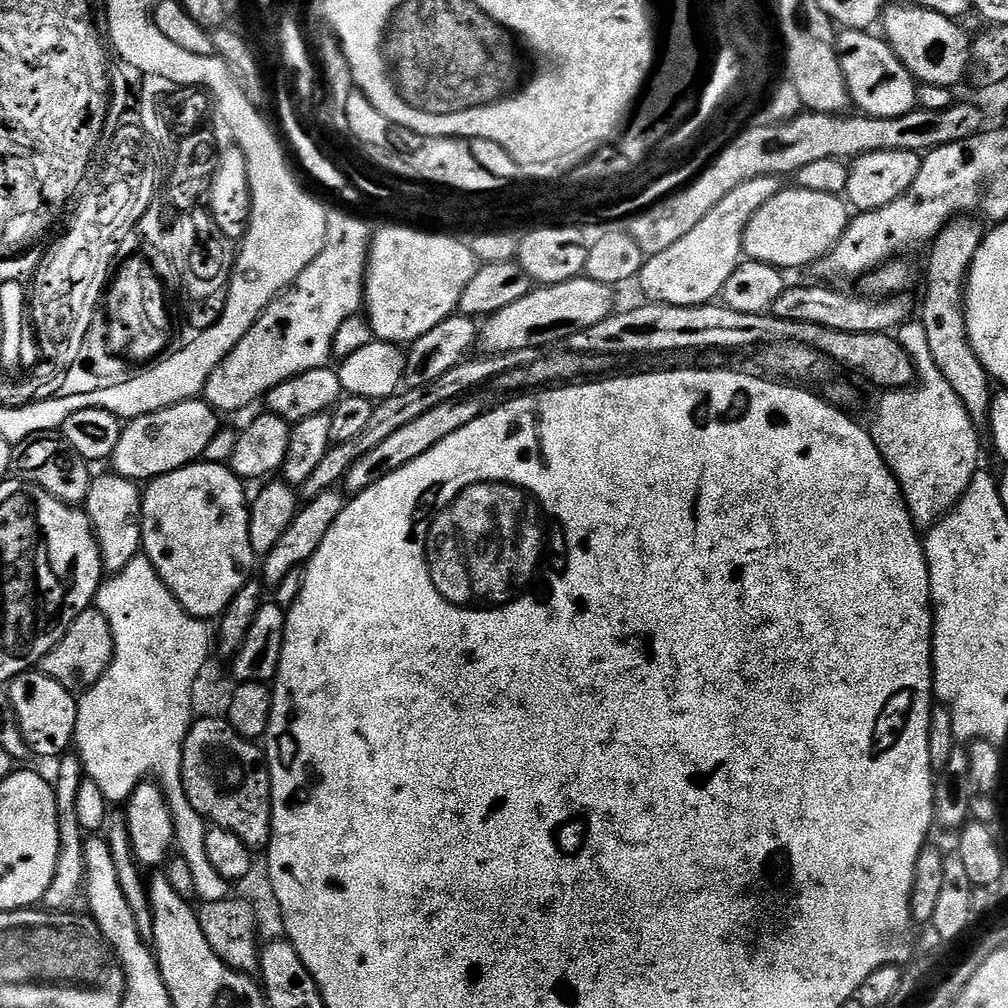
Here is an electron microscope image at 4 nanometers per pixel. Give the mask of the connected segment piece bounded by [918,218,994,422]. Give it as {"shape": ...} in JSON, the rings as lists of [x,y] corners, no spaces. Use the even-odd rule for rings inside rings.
{"shape":[[[954,218],[936,235],[930,245],[932,253],[928,256],[928,285],[924,288],[924,305],[918,308],[918,320],[926,330],[926,342],[930,345],[935,365],[942,372],[942,378],[946,378],[950,384],[950,390],[954,390],[954,394],[962,400],[962,406],[970,418],[977,422],[988,419],[994,384],[968,342],[964,318],[964,285],[974,262],[974,254],[978,254],[978,246],[985,235],[985,225],[976,218]]]}

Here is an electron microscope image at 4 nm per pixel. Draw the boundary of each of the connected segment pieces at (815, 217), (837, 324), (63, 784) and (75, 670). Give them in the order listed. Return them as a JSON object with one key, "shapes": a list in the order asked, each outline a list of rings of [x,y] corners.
{"shapes":[[[[795,186],[785,187],[777,196],[770,198],[744,231],[743,255],[750,260],[757,260],[763,264],[769,264],[781,270],[788,268],[804,268],[815,265],[817,260],[821,260],[832,247],[842,238],[842,234],[848,228],[850,219],[850,208],[839,196],[830,194],[814,194],[814,190],[802,190]]],[[[812,282],[807,288],[804,284],[796,284],[785,287],[782,294],[778,294],[778,302],[770,309],[771,315],[782,322],[804,322],[814,326],[822,326],[826,330],[842,330],[846,334],[885,334],[895,333],[902,325],[909,323],[914,316],[914,304],[912,308],[911,295],[901,294],[885,298],[867,298],[853,294],[850,296],[844,292],[835,292],[835,287],[825,286],[820,282]]],[[[68,754],[59,761],[56,768],[56,780],[54,787],[56,790],[56,809],[58,810],[58,866],[54,870],[54,878],[46,890],[42,901],[43,907],[47,911],[57,914],[64,914],[76,899],[81,899],[85,891],[84,875],[86,874],[86,858],[84,857],[84,842],[86,833],[83,826],[78,822],[78,790],[85,780],[84,765],[80,762],[79,755]]],[[[94,606],[87,608],[68,629],[63,638],[40,660],[39,671],[54,678],[62,687],[80,694],[90,689],[106,674],[114,655],[114,634],[110,622]]]]}

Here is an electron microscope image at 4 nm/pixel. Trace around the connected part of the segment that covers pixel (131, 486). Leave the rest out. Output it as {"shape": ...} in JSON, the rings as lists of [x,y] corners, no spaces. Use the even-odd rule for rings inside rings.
{"shape":[[[113,472],[95,475],[85,500],[84,508],[91,518],[100,546],[105,573],[126,570],[126,566],[141,551],[141,502],[143,495],[139,485]]]}

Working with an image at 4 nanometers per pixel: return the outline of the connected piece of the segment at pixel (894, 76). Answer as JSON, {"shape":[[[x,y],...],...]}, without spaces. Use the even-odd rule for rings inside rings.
{"shape":[[[844,30],[835,37],[834,45],[840,61],[840,75],[844,77],[844,85],[848,88],[848,98],[856,104],[861,113],[874,118],[898,118],[916,108],[917,81],[904,64],[893,54],[892,49],[879,35],[871,36],[868,30]]]}

